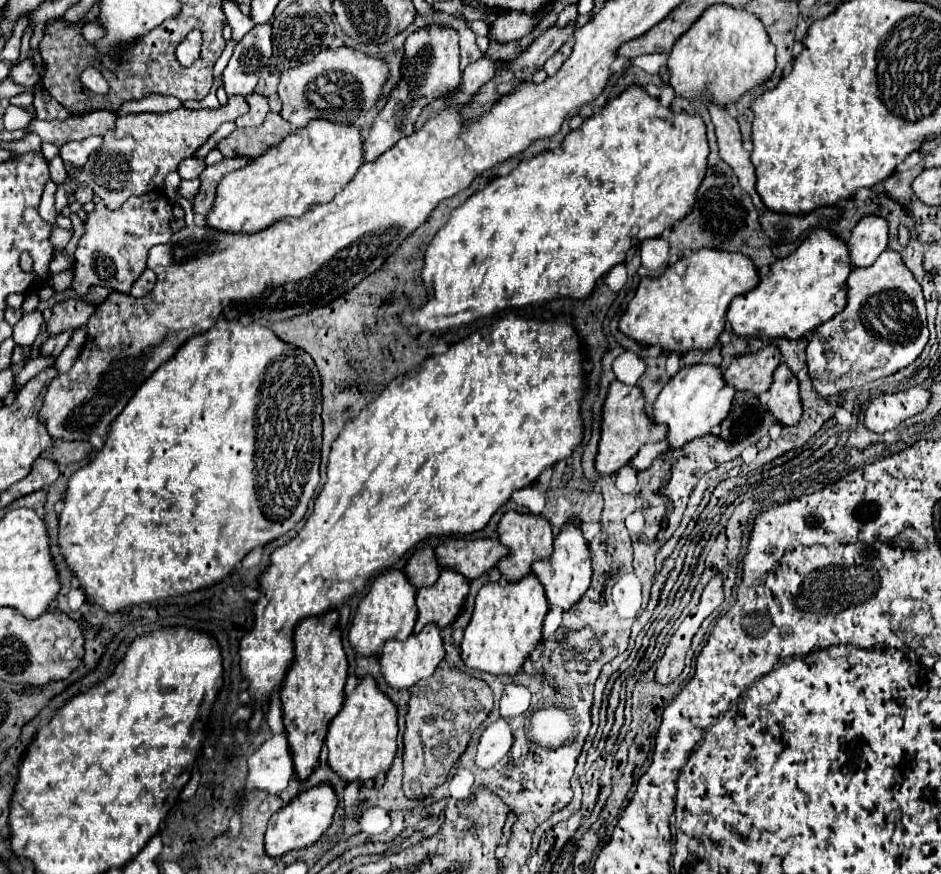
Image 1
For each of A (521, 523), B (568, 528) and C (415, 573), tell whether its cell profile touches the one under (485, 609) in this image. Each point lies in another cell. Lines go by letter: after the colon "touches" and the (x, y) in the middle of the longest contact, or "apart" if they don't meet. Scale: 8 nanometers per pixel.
A: touches (518, 580)
B: touches (542, 587)
C: apart

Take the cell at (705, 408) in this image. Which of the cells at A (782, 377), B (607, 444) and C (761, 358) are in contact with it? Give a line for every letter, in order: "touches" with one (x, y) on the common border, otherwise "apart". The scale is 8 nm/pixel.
A: apart
B: touches (659, 423)
C: touches (727, 383)

